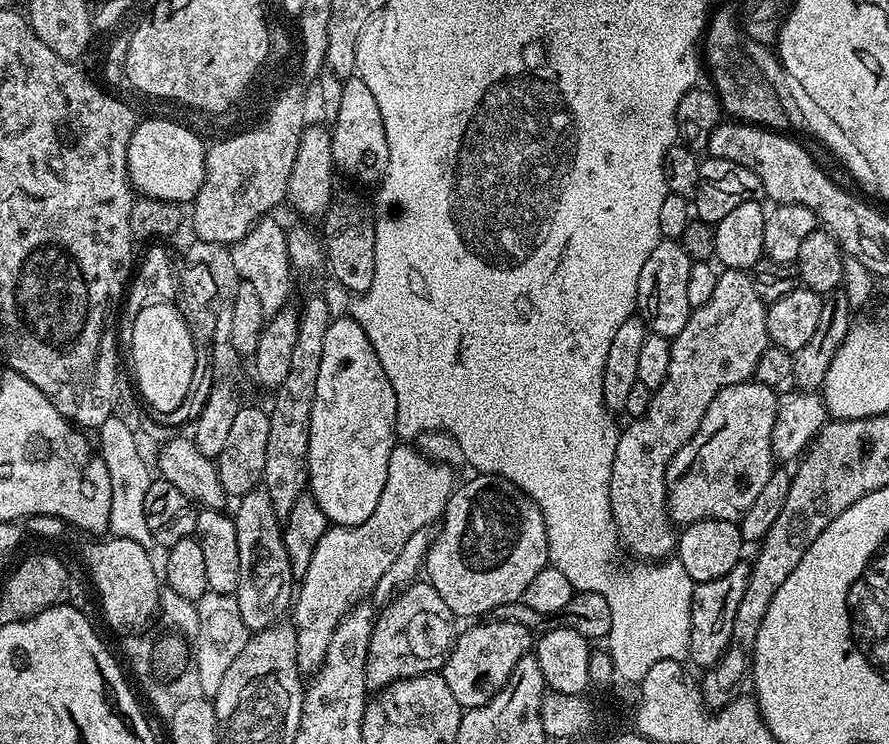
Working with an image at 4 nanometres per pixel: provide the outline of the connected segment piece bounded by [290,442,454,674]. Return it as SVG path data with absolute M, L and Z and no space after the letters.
M397 443L390 454L386 486L382 486L382 498L378 498L374 514L353 528L329 526L322 538L318 538L310 566L299 577L298 591L290 609L301 673L314 674L322 666L335 628L356 604L371 597L378 578L390 570L410 534L435 525L443 517L444 507L454 491L452 476L447 470L443 463L433 462L415 447Z

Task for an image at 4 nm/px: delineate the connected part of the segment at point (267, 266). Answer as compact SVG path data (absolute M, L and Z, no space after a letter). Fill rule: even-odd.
M271 215L261 217L239 241L231 245L230 251L234 258L234 270L238 270L241 281L258 293L258 299L265 317L278 314L289 307L288 295L292 292L292 276L294 269L288 256L288 234L285 225L272 220Z

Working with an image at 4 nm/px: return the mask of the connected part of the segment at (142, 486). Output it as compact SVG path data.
M113 414L111 418L98 429L100 436L100 448L98 444L98 454L104 460L106 470L110 474L110 518L108 519L108 532L113 537L121 536L122 538L133 539L142 545L152 544L152 535L150 529L146 526L146 514L144 513L144 503L146 502L146 490L152 485L153 473L148 473L148 464L144 461L144 456L140 453L140 444L136 441L136 436L132 433L132 428L124 420L119 420L119 415Z

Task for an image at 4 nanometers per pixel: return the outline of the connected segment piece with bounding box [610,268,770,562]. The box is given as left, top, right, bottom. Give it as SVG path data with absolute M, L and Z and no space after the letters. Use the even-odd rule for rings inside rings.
M730 268L721 271L716 277L714 294L710 294L710 302L706 306L694 308L692 316L682 326L678 335L670 340L670 366L666 370L666 378L662 386L652 393L652 401L646 414L635 417L632 425L621 431L618 446L614 450L614 466L610 470L610 510L616 523L616 535L625 549L628 548L636 558L647 558L659 562L673 555L678 543L678 532L668 517L668 491L664 475L668 463L686 446L686 442L698 430L710 402L718 398L726 386L742 384L753 379L758 358L770 347L766 318L768 310L764 301L758 298L754 290L754 282L747 271Z

